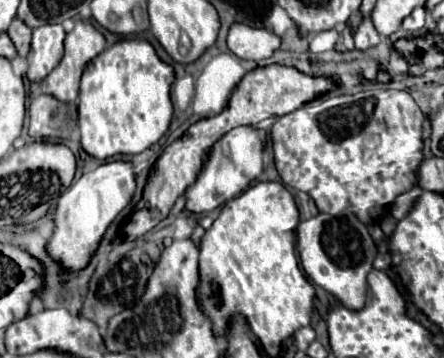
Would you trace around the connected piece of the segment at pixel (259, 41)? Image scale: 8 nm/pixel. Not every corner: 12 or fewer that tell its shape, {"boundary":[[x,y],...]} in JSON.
{"boundary":[[233,23],[227,47],[239,59],[261,61],[281,47],[265,27]]}

